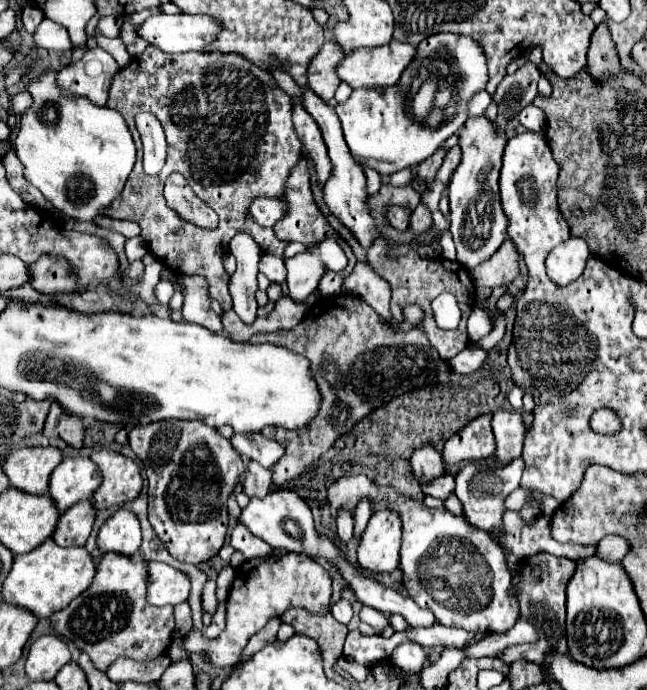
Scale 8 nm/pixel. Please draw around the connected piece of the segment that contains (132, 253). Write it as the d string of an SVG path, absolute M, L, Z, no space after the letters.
M128 239L126 241L126 257L128 257L128 261L142 259L146 253L148 253L148 247L146 247L144 239Z

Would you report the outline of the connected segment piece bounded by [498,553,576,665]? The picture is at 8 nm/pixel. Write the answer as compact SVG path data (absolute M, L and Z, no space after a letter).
M536 553L528 559L522 561L522 587L518 591L518 601L520 601L520 617L526 621L532 621L532 625L538 629L540 639L530 645L510 645L506 647L498 657L504 663L514 663L514 661L532 661L532 663L542 663L544 655L548 651L558 651L566 653L566 633L564 633L564 617L566 617L566 585L574 573L574 561L554 557L550 553Z

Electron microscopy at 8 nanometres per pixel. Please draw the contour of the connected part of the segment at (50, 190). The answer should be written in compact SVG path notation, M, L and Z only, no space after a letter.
M46 69L34 81L28 83L28 93L32 95L32 107L20 115L20 129L14 141L18 159L24 165L24 177L42 191L42 195L64 215L80 221L92 221L104 207L108 207L122 191L134 161L136 147L130 129L120 111L110 107L98 107L90 99L62 91L56 83L56 69Z

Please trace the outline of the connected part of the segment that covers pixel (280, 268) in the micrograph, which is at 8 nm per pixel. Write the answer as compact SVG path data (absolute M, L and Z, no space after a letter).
M264 253L260 259L260 271L274 283L284 283L286 281L286 263L282 257L268 255Z

